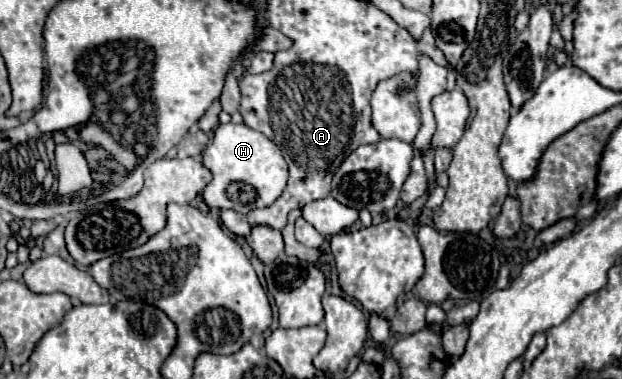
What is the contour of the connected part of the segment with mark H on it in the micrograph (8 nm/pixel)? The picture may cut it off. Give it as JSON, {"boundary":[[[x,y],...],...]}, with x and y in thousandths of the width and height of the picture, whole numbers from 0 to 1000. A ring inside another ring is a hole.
{"boundary":[[[375,322],[346,338],[336,385],[326,396],[326,433],[342,454],[342,475],[323,507],[333,544],[352,554],[371,549],[387,565],[439,538],[458,501],[465,470],[461,427],[449,385],[423,348]]]}

